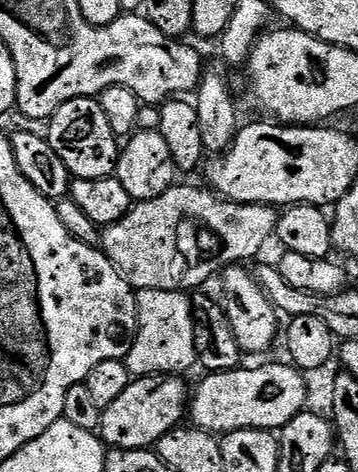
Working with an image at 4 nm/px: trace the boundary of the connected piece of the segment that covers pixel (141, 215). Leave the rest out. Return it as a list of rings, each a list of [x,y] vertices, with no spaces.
[[[173,185],[169,191],[153,200],[137,202],[124,219],[116,224],[108,225],[101,232],[102,251],[125,277],[131,288],[135,290],[166,290],[188,293],[203,288],[205,281],[214,275],[214,269],[208,265],[200,265],[194,257],[194,239],[190,232],[183,231],[185,219],[194,219],[204,223],[218,237],[224,247],[223,257],[228,263],[242,263],[244,259],[252,258],[275,234],[279,212],[275,206],[256,204],[240,204],[220,197],[209,188],[200,189],[194,185]]]

